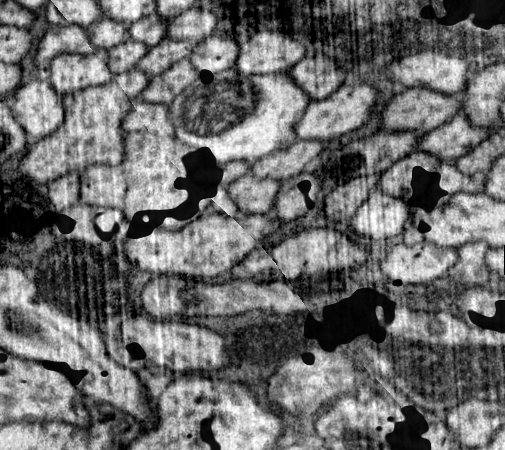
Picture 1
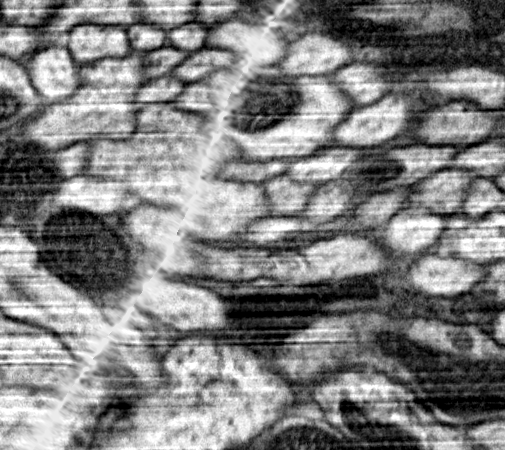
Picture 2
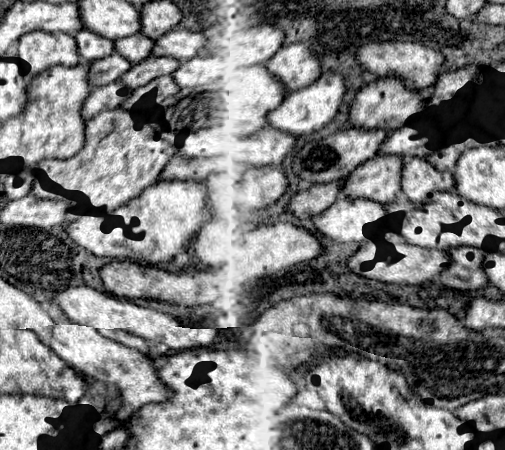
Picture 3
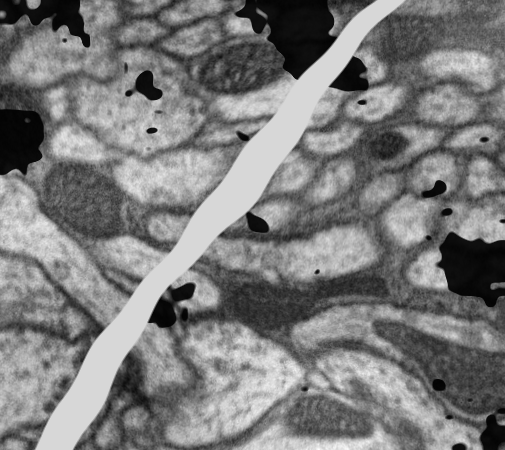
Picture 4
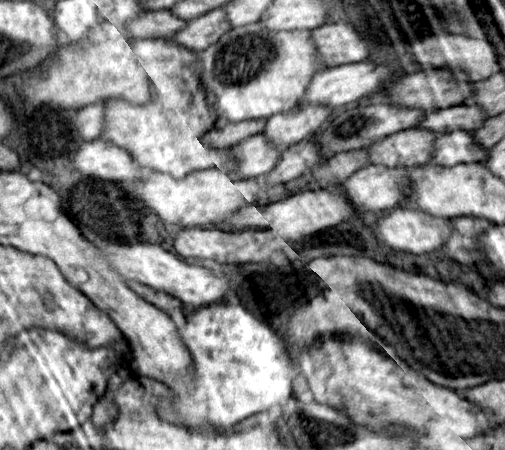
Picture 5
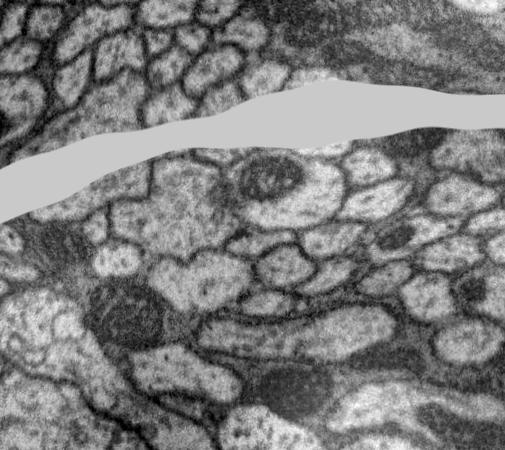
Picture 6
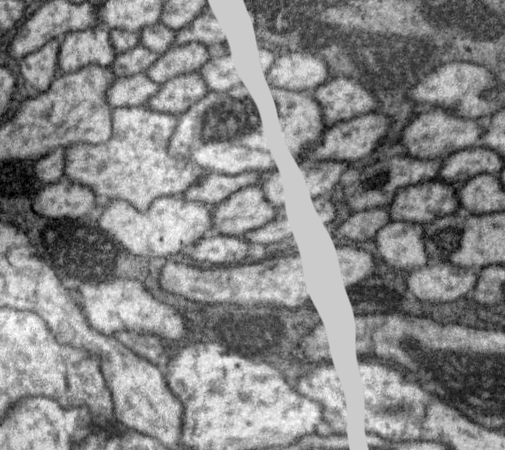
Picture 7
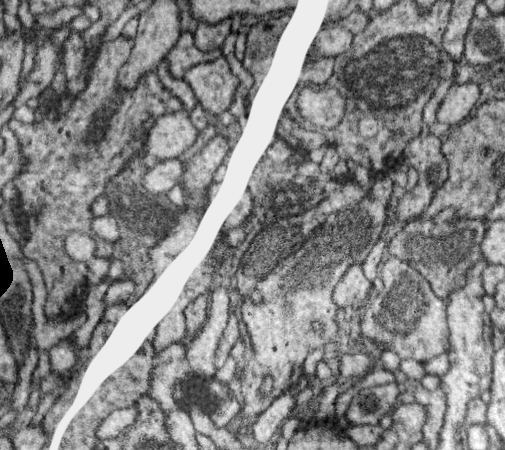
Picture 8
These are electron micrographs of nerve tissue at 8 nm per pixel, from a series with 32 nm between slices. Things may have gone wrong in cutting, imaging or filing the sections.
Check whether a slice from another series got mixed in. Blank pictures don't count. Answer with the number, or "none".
8

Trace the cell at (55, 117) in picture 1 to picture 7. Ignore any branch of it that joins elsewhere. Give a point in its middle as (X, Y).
(39, 69)

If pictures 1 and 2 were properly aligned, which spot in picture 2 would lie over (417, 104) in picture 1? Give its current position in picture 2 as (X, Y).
(463, 117)

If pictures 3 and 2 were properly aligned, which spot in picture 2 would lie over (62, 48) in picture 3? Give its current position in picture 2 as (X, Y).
(111, 41)

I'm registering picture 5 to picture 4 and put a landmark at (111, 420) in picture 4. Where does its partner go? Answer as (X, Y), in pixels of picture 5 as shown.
(108, 398)

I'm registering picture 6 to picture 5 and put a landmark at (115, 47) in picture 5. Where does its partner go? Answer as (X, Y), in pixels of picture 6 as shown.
(110, 110)

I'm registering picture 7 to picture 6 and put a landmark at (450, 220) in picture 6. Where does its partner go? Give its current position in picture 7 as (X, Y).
(434, 160)

